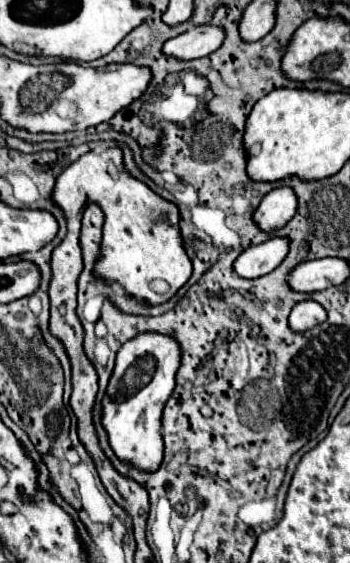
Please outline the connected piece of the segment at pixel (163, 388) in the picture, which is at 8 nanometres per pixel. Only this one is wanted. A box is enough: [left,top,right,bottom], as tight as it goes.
[103,333,181,471]

